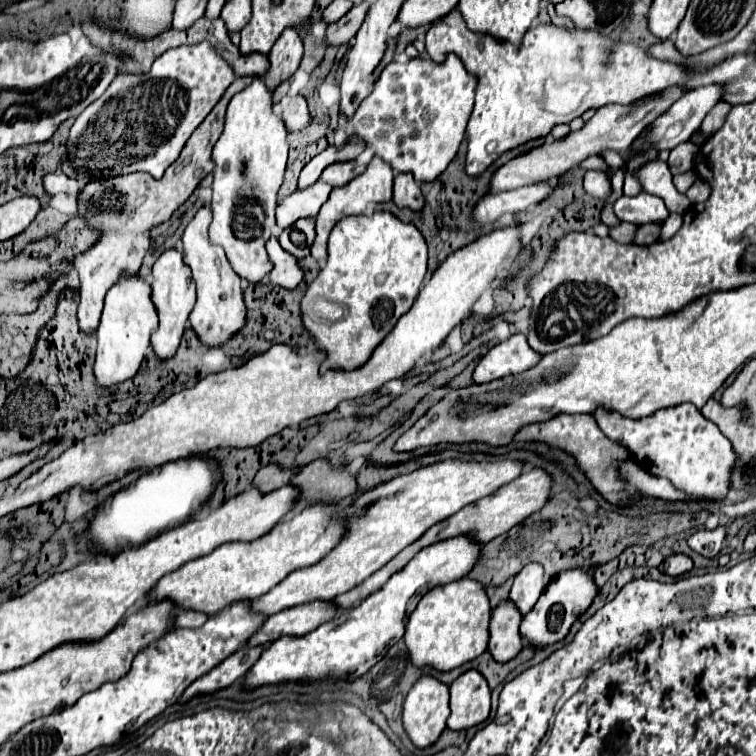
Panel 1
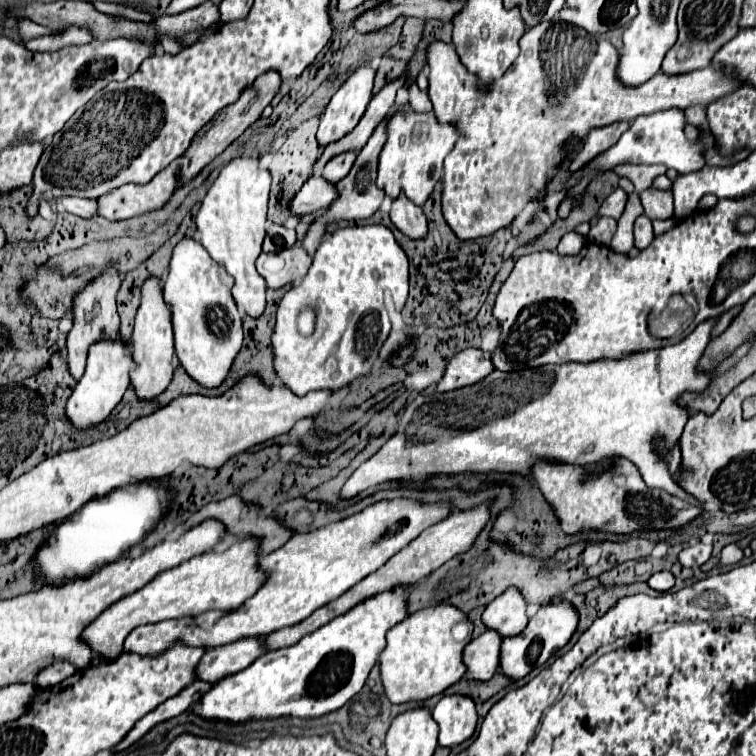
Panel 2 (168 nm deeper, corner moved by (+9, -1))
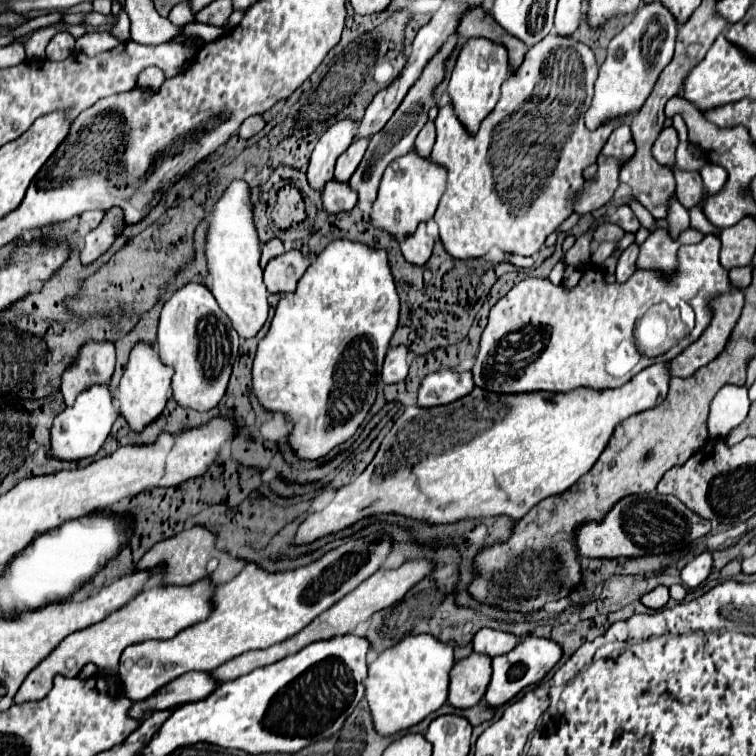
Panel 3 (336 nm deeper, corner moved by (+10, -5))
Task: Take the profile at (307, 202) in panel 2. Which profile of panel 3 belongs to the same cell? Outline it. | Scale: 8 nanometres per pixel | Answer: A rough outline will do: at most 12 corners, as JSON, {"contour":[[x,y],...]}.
{"contour":[[330,180],[322,194],[330,214],[352,210],[356,190]]}

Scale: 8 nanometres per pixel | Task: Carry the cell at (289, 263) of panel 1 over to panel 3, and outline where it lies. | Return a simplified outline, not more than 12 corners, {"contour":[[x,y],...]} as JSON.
{"contour":[[288,250],[268,262],[270,294],[294,292],[310,260]]}

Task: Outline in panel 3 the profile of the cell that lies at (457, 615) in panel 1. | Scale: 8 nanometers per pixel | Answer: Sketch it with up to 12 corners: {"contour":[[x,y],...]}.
{"contour":[[406,636],[368,666],[374,730],[446,702],[452,644]]}

